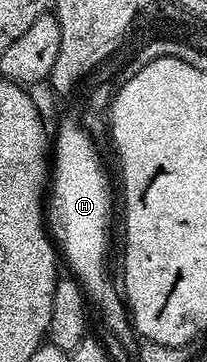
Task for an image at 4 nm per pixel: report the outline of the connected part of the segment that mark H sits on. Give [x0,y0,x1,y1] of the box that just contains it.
[48,121,136,343]

